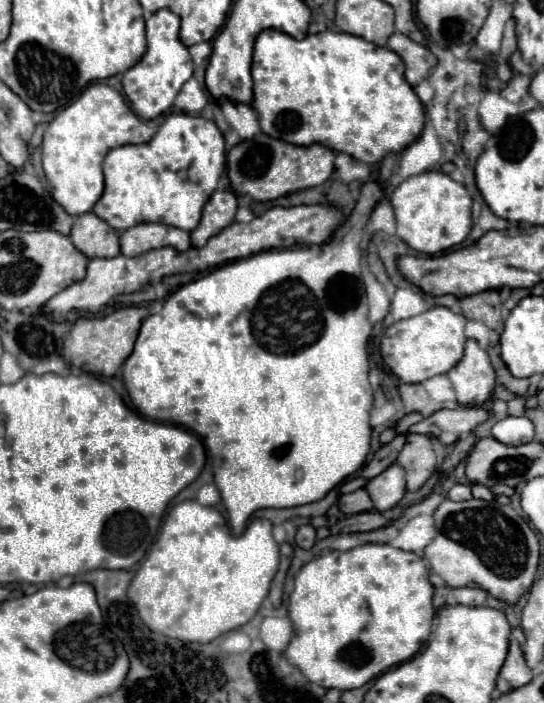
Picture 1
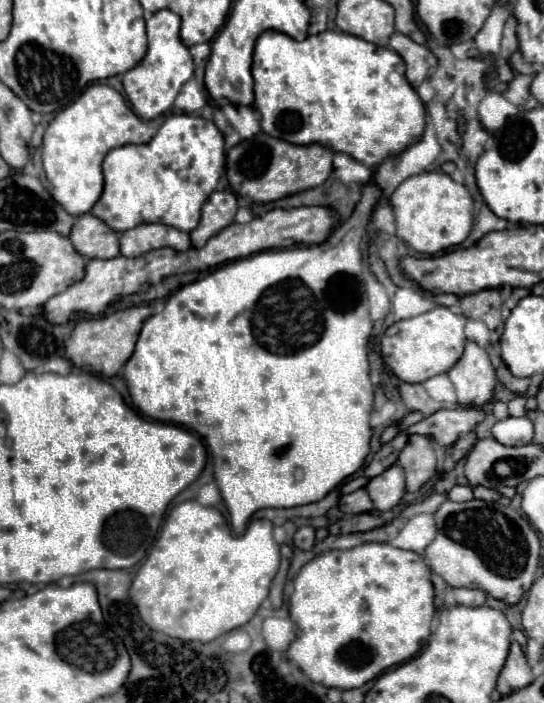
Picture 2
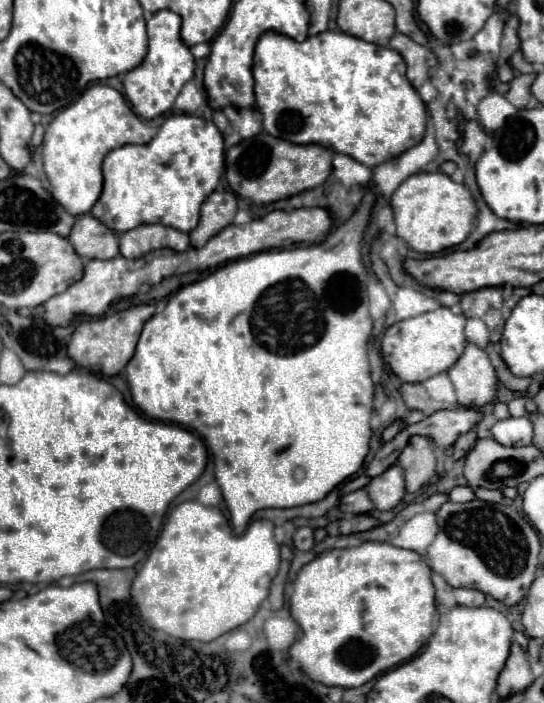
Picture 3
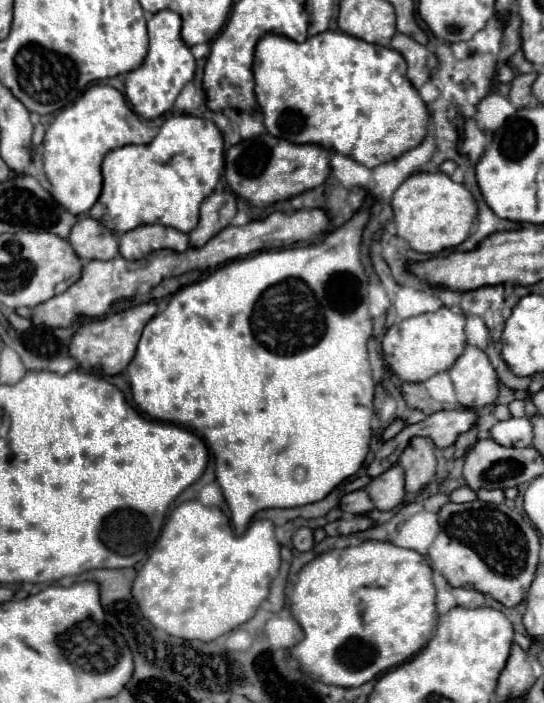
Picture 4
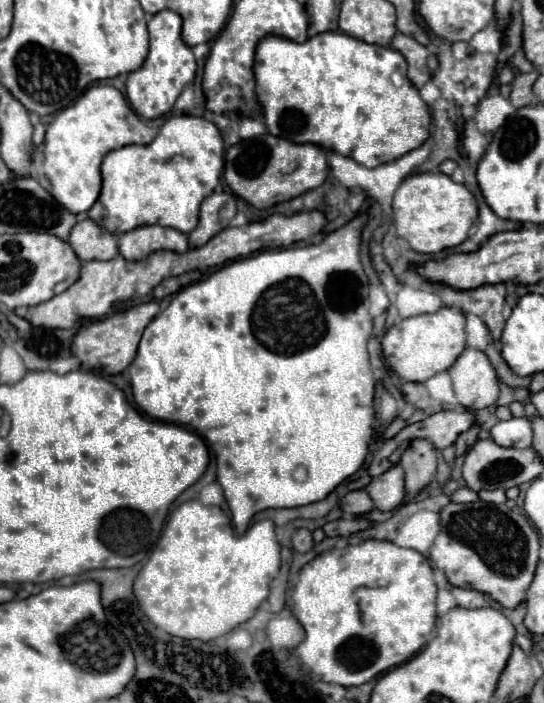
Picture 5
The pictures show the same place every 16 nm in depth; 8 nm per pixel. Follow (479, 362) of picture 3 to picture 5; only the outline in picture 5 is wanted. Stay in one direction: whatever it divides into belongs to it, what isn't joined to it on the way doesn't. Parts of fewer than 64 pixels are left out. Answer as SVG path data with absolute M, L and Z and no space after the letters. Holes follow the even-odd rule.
M466 346L454 366L448 370L458 402L468 410L480 410L496 404L498 376L482 350Z

